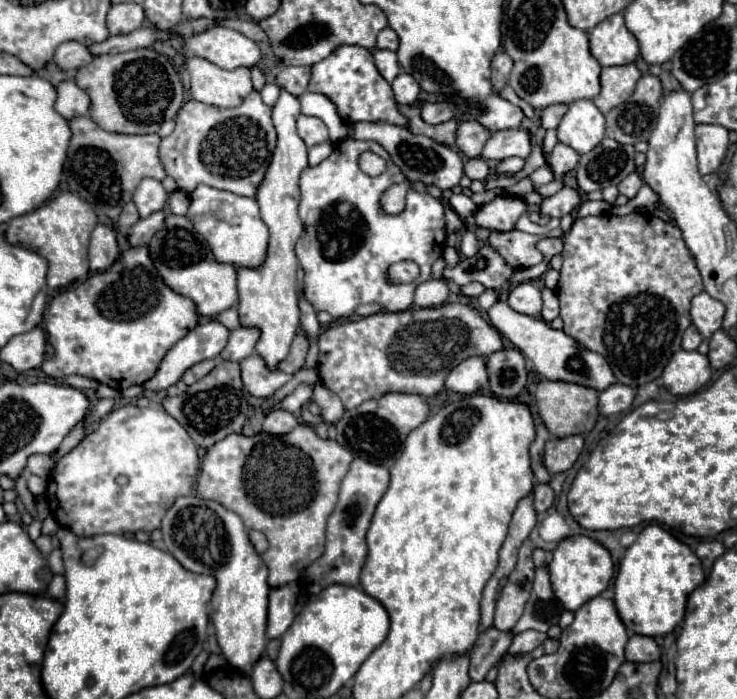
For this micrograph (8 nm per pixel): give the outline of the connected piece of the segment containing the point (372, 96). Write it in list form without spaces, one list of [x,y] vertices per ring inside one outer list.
[[[338,46],[328,58],[312,66],[312,80],[308,90],[328,96],[336,104],[338,114],[348,124],[360,122],[360,120],[364,122],[384,120],[388,124],[406,126],[406,118],[396,110],[392,86],[376,70],[370,50],[362,46]]]

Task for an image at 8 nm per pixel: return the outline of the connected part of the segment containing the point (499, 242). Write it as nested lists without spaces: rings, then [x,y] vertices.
[[[510,230],[510,232],[492,232],[488,238],[488,244],[498,250],[500,256],[504,256],[506,264],[512,266],[514,270],[530,268],[542,262],[542,254],[534,248],[540,236],[526,234],[520,230]]]

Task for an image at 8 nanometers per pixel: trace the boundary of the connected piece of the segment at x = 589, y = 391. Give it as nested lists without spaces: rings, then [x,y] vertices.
[[[542,380],[538,384],[538,390],[536,390],[536,404],[538,404],[538,412],[540,412],[540,418],[542,418],[544,426],[548,428],[548,432],[554,438],[566,438],[566,436],[574,436],[574,434],[584,434],[584,432],[592,430],[594,424],[600,418],[598,408],[596,408],[598,392],[594,388],[572,384],[572,382]]]

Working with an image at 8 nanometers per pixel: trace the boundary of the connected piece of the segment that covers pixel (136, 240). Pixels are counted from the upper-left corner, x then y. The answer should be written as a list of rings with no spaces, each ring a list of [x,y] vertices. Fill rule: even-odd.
[[[158,210],[154,214],[150,214],[148,218],[140,218],[130,236],[128,236],[128,244],[130,246],[140,246],[140,244],[146,244],[150,242],[150,238],[160,230],[164,228],[164,222],[166,222],[166,210]]]

